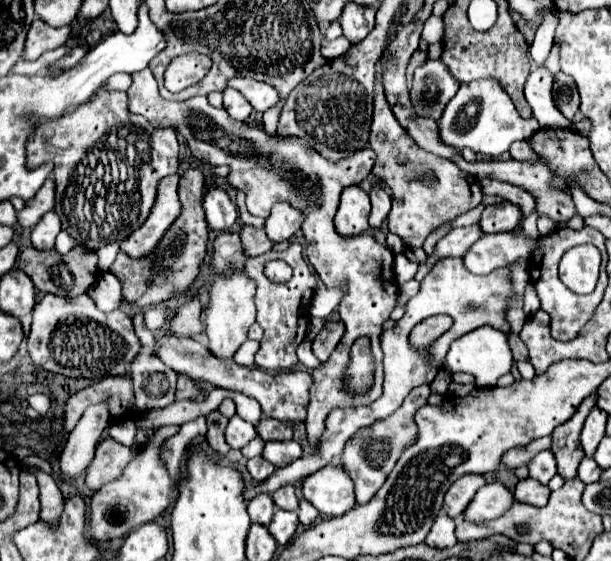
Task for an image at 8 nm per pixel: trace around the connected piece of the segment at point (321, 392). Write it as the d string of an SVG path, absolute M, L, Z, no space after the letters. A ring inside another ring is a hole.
M141 70L133 74L133 84L127 90L129 96L129 110L133 114L145 116L153 126L171 126L185 136L191 144L191 152L195 158L217 164L229 166L231 174L227 182L235 188L247 192L247 208L255 216L267 218L271 206L279 200L291 202L295 208L305 212L303 234L307 236L307 256L317 274L321 276L325 286L339 286L345 278L349 280L349 292L339 304L341 322L345 324L345 336L333 350L331 358L319 364L313 376L313 388L309 390L309 406L307 406L307 442L311 448L317 448L319 438L325 432L325 420L333 408L345 408L353 404L371 404L381 396L383 390L383 352L381 352L381 324L389 318L395 308L397 300L397 282L393 276L393 252L381 242L375 240L371 234L359 236L341 236L333 232L333 216L339 204L339 194L343 188L351 184L359 184L373 168L375 152L371 148L363 148L355 152L351 158L341 162L329 162L321 158L311 146L307 146L301 138L281 138L281 136L267 136L259 128L251 128L245 122L233 120L223 108L213 108L205 96L195 96L191 100L175 102L163 100L157 90L157 82L151 70ZM367 336L371 340L371 350L375 356L375 384L369 394L363 396L347 396L339 392L343 370L347 366L347 348L361 338Z

